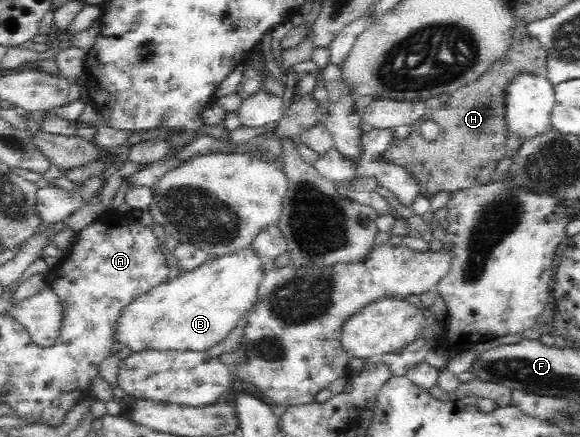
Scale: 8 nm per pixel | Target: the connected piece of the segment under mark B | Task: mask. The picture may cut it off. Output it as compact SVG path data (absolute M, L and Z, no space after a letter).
M252 246L245 247L233 254L223 254L216 259L207 260L198 268L184 271L171 277L168 282L155 286L147 294L135 298L123 311L115 326L115 340L132 351L153 350L190 350L207 351L207 348L219 344L258 300L258 288L263 279L263 262Z

